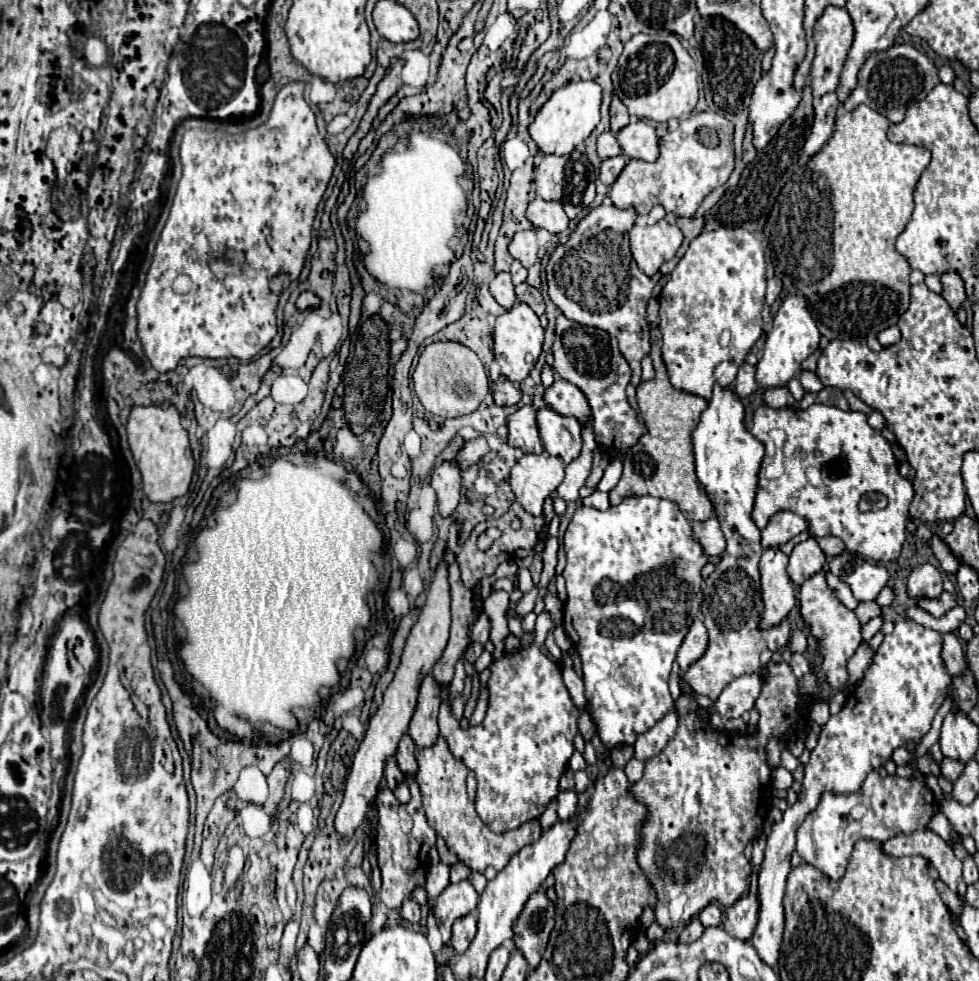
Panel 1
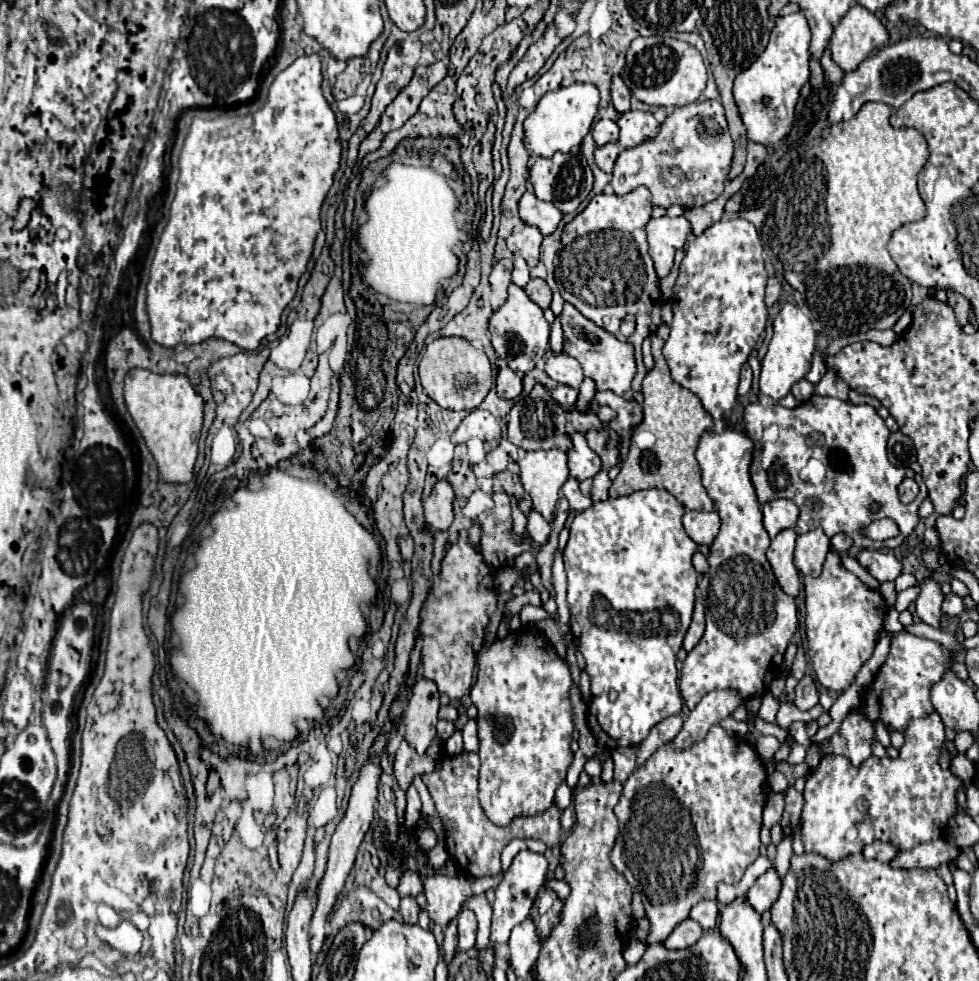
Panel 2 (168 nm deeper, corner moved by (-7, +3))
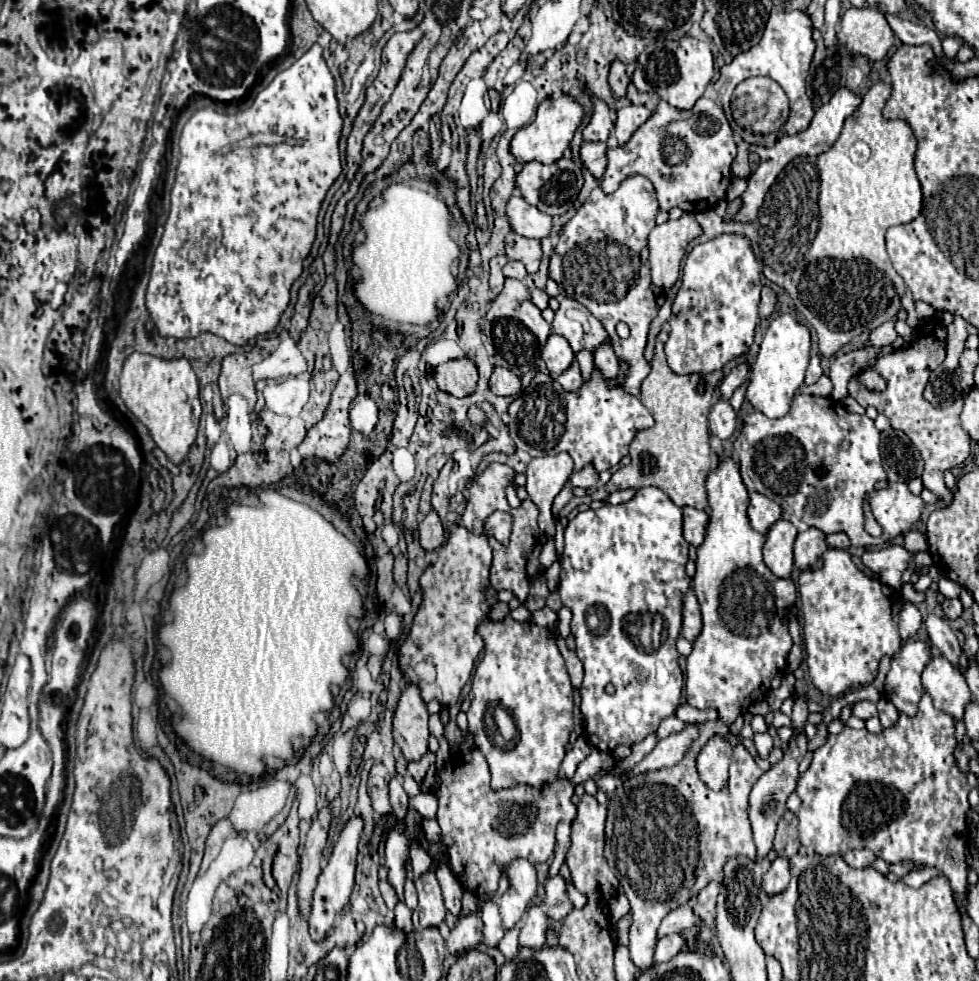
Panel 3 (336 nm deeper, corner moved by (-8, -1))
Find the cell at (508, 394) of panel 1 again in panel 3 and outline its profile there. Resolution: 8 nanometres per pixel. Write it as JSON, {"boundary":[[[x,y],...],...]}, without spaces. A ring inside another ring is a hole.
{"boundary":[[[494,368],[492,372],[492,378],[490,378],[490,390],[496,394],[496,396],[516,396],[520,386],[520,378],[510,372],[508,368]]]}

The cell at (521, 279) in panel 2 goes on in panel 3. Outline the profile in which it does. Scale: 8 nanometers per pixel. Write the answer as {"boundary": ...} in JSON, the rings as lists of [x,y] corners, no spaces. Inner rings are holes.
{"boundary":[[[508,262],[508,264],[504,266],[504,276],[506,276],[506,278],[524,280],[526,274],[528,274],[528,272],[526,272],[526,268],[524,268],[522,262]]]}

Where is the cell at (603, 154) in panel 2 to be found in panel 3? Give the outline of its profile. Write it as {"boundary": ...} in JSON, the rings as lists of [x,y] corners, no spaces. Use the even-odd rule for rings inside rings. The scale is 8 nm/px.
{"boundary":[[[584,142],[580,148],[580,158],[584,162],[584,166],[600,180],[606,172],[606,152],[608,146],[606,142]]]}

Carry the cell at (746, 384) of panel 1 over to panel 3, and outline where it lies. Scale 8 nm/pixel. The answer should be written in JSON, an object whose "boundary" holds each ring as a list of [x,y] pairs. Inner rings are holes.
{"boundary":[[[740,364],[740,366],[736,366],[726,378],[724,378],[724,382],[720,384],[720,392],[722,392],[722,398],[732,398],[732,394],[734,394],[734,390],[736,388],[740,388],[744,382],[746,382],[746,378],[748,378],[748,366],[746,364]]]}

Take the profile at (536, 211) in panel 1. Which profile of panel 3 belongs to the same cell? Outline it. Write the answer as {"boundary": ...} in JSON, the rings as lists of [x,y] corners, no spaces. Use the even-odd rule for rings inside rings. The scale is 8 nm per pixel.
{"boundary":[[[514,194],[506,206],[506,214],[510,218],[510,226],[514,232],[542,240],[550,234],[552,228],[552,216],[538,210],[536,206],[530,206],[520,194]]]}

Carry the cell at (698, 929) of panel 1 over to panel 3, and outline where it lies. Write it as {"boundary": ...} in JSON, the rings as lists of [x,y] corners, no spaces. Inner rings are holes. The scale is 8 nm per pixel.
{"boundary":[[[670,934],[658,940],[656,944],[656,954],[654,954],[654,962],[668,962],[670,958],[674,958],[678,952],[682,952],[686,948],[686,938],[682,934]]]}

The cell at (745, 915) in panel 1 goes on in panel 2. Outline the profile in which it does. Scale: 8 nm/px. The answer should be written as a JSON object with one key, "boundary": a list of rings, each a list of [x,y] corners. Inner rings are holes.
{"boundary":[[[769,868],[763,876],[757,878],[757,882],[747,892],[747,902],[763,914],[773,906],[773,902],[779,898],[781,892],[781,878],[777,876],[775,868]]]}

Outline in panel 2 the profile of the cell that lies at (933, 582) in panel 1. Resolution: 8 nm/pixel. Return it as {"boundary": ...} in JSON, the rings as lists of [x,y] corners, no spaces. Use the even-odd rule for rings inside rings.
{"boundary":[[[927,578],[921,584],[921,594],[919,594],[917,602],[915,602],[919,618],[929,626],[939,628],[939,622],[941,622],[941,616],[943,616],[941,602],[943,602],[943,594],[941,594],[939,584],[933,578]]]}

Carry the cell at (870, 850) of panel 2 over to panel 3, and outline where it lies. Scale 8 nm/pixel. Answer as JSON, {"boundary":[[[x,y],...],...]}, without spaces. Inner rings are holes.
{"boundary":[[[862,848],[862,850],[850,850],[850,852],[846,852],[842,858],[852,868],[866,868],[866,866],[870,866],[876,860],[876,854],[870,852],[868,848]]]}

